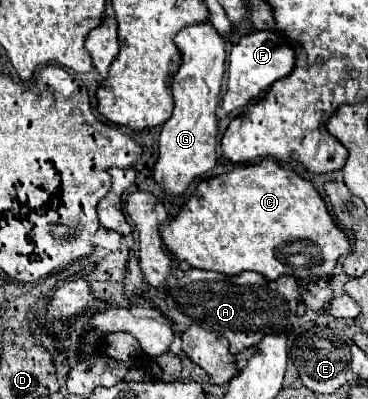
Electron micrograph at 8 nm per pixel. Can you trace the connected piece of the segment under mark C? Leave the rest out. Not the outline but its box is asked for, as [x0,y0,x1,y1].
[161,158,351,282]

